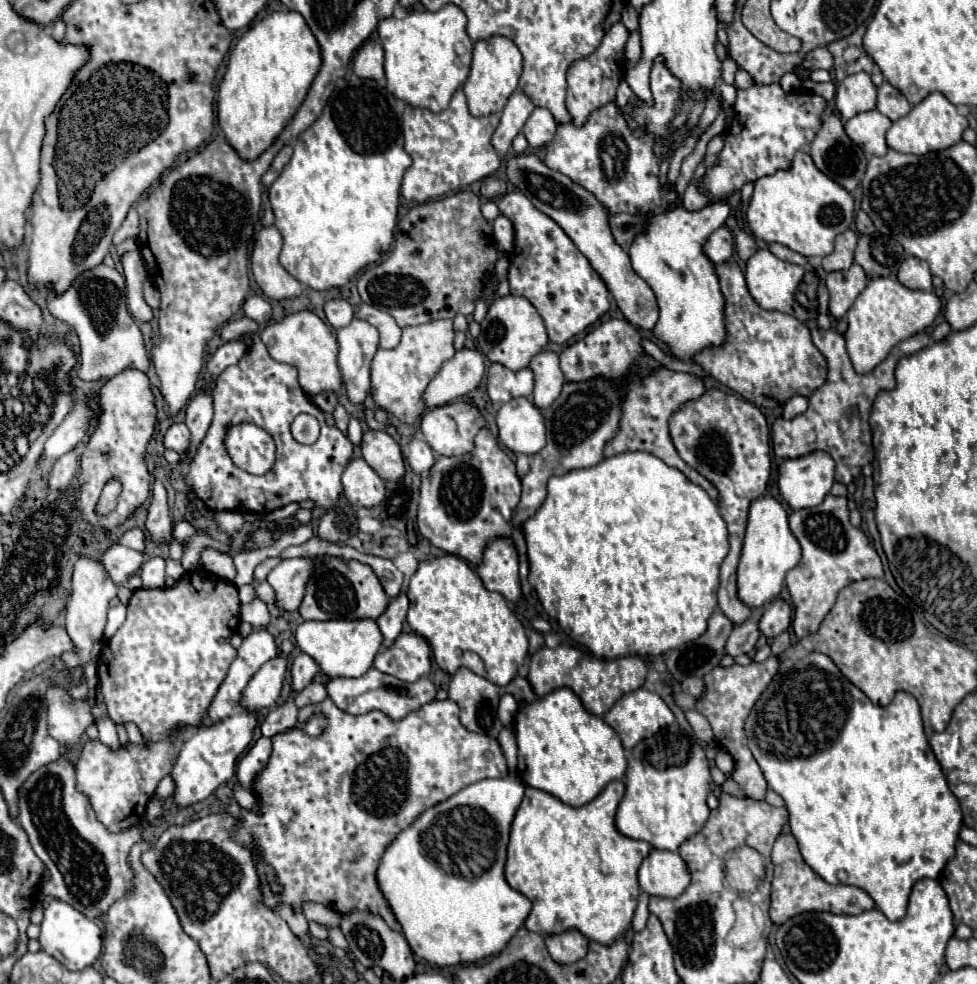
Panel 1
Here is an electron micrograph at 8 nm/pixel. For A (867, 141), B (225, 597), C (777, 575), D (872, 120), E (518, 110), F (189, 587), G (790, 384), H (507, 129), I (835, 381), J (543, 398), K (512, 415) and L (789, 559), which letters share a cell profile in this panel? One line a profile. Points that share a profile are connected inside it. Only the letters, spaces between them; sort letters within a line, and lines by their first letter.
A D
B F
C L
E H
G
I
J
K

